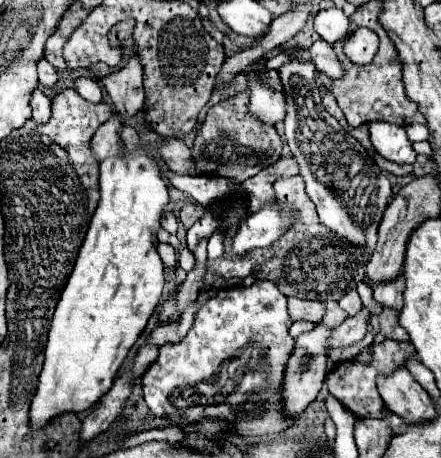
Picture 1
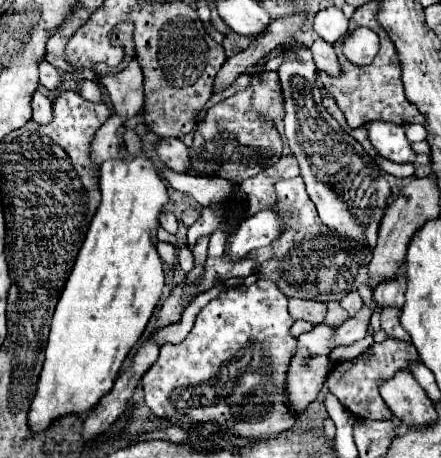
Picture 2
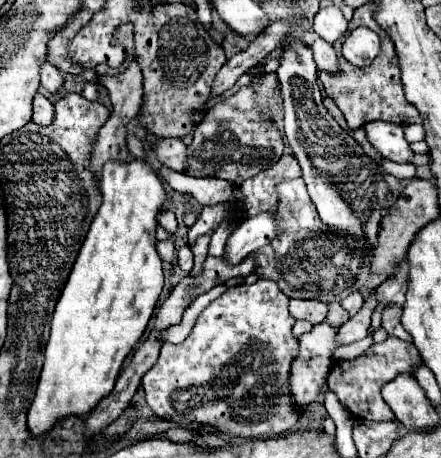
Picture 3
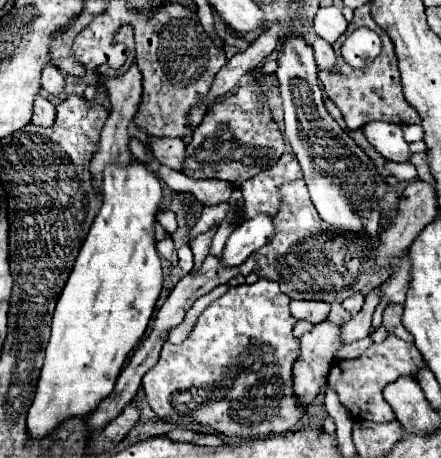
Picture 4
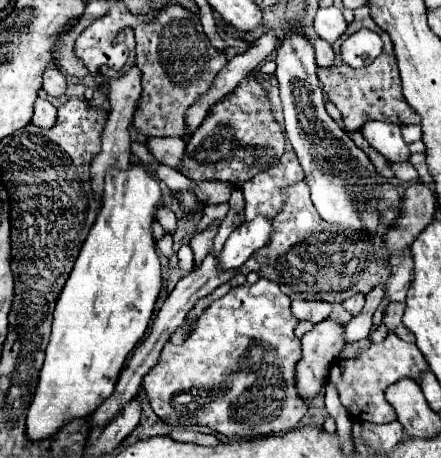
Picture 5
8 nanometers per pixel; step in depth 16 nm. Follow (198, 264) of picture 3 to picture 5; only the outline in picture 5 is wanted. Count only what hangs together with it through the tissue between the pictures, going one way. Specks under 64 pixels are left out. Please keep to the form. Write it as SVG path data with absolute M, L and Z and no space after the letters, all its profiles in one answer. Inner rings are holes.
M214 220L206 230L194 234L194 238L190 240L196 264L202 264L202 260L206 258L206 254L210 254L210 248L212 248L212 242L214 242L214 236L216 236L218 228L220 228L220 220Z

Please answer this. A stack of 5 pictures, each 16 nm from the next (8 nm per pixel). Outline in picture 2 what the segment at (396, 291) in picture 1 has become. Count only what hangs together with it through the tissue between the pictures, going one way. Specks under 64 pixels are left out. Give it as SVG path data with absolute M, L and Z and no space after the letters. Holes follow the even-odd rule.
M406 262L400 264L400 268L398 268L394 278L382 282L374 290L376 302L382 304L382 306L398 306L398 308L402 308L402 304L404 304L404 290L402 290L402 286L406 286Z

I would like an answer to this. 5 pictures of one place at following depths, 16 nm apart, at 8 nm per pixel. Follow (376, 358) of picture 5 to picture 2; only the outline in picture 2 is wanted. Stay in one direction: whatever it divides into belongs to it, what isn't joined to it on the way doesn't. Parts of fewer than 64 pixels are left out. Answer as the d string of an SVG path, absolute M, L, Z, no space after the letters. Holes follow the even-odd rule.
M388 338L386 342L380 344L372 344L366 352L366 358L356 358L356 360L346 360L346 362L336 362L334 368L328 374L326 386L330 388L332 394L336 394L336 398L356 416L356 418L368 418L368 420L388 420L392 418L390 408L384 404L382 396L380 396L380 380L388 380L392 378L396 372L400 370L410 370L412 362L420 362L418 360L418 352L414 348L412 342L400 342L396 338Z

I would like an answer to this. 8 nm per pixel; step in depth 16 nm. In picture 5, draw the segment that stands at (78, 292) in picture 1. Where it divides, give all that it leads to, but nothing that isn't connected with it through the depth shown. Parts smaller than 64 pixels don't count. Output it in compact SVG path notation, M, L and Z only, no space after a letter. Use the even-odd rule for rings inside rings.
M142 164L130 166L126 172L110 168L104 184L102 202L104 204L100 208L100 214L80 250L80 256L76 258L70 278L54 308L54 324L46 348L46 360L40 370L36 394L26 418L26 432L28 440L32 442L52 438L54 432L58 432L74 418L90 416L114 392L118 374L128 354L134 350L138 340L144 336L144 330L148 328L158 292L162 288L160 260L156 256L152 238L152 220L156 210L160 208L158 180L152 178Z

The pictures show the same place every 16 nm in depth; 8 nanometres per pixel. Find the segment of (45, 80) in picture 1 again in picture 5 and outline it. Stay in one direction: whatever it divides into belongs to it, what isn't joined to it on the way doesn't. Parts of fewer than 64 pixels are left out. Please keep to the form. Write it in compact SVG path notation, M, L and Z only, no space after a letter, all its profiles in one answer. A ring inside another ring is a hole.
M48 68L46 74L44 74L44 86L42 88L46 90L46 94L50 94L54 98L60 98L66 92L64 74L58 68Z

